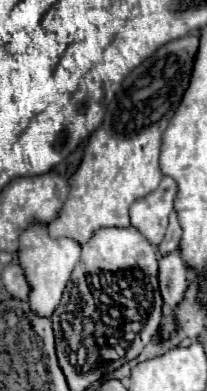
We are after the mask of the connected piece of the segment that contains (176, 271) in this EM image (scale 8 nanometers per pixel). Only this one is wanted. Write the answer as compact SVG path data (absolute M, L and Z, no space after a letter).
M178 250L168 256L160 256L160 292L164 298L164 322L160 330L164 336L172 336L176 332L174 306L184 298L188 278L190 268L182 262Z

